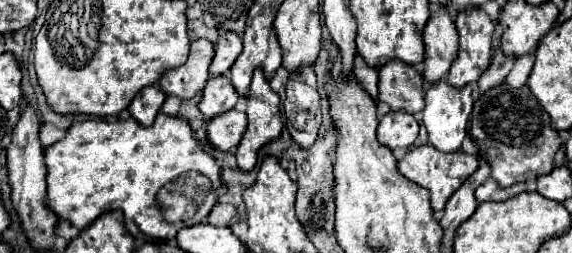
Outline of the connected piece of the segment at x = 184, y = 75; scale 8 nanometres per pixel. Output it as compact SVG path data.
M199 38L191 42L189 48L189 58L183 66L175 70L167 70L159 78L159 86L167 96L179 96L183 100L193 98L199 94L209 78L209 64L213 60L213 44L205 38Z

